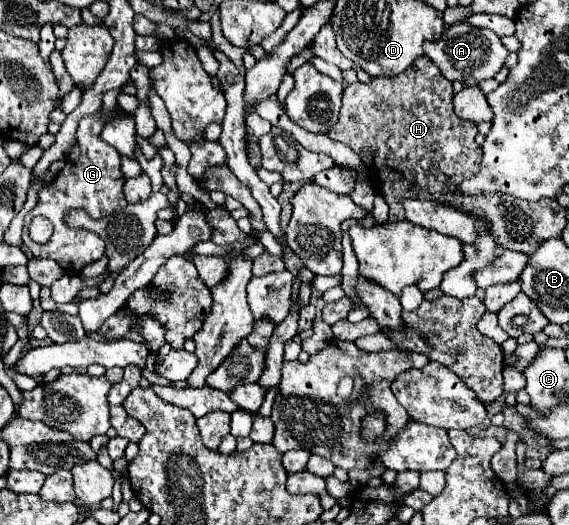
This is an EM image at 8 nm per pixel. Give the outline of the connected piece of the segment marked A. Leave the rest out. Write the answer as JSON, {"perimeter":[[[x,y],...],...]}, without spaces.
{"perimeter":[[[460,22],[460,24],[452,24],[450,28],[446,28],[446,32],[442,34],[440,40],[426,44],[424,54],[440,68],[440,72],[448,80],[452,80],[452,82],[460,80],[462,84],[470,86],[472,82],[480,84],[482,80],[494,78],[500,72],[500,68],[504,66],[508,50],[504,48],[500,38],[492,30],[476,28],[466,22]]]}

